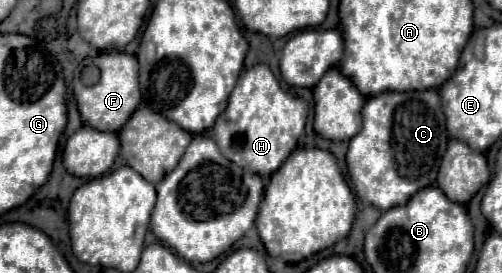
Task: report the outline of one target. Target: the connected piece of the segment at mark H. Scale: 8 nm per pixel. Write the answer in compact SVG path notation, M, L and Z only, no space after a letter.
M260 63L240 75L226 111L214 123L212 137L222 147L226 159L250 173L270 177L294 151L298 137L304 133L306 115L308 103L284 91L270 67Z

